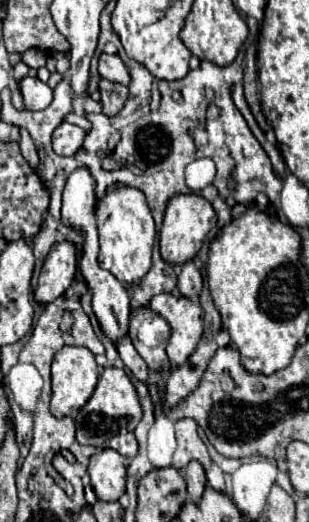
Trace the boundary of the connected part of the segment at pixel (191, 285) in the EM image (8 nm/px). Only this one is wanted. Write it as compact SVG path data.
M187 262L187 264L181 266L177 288L179 288L181 296L197 302L197 298L199 298L199 294L203 290L203 278L201 278L201 272L195 268L193 262Z

